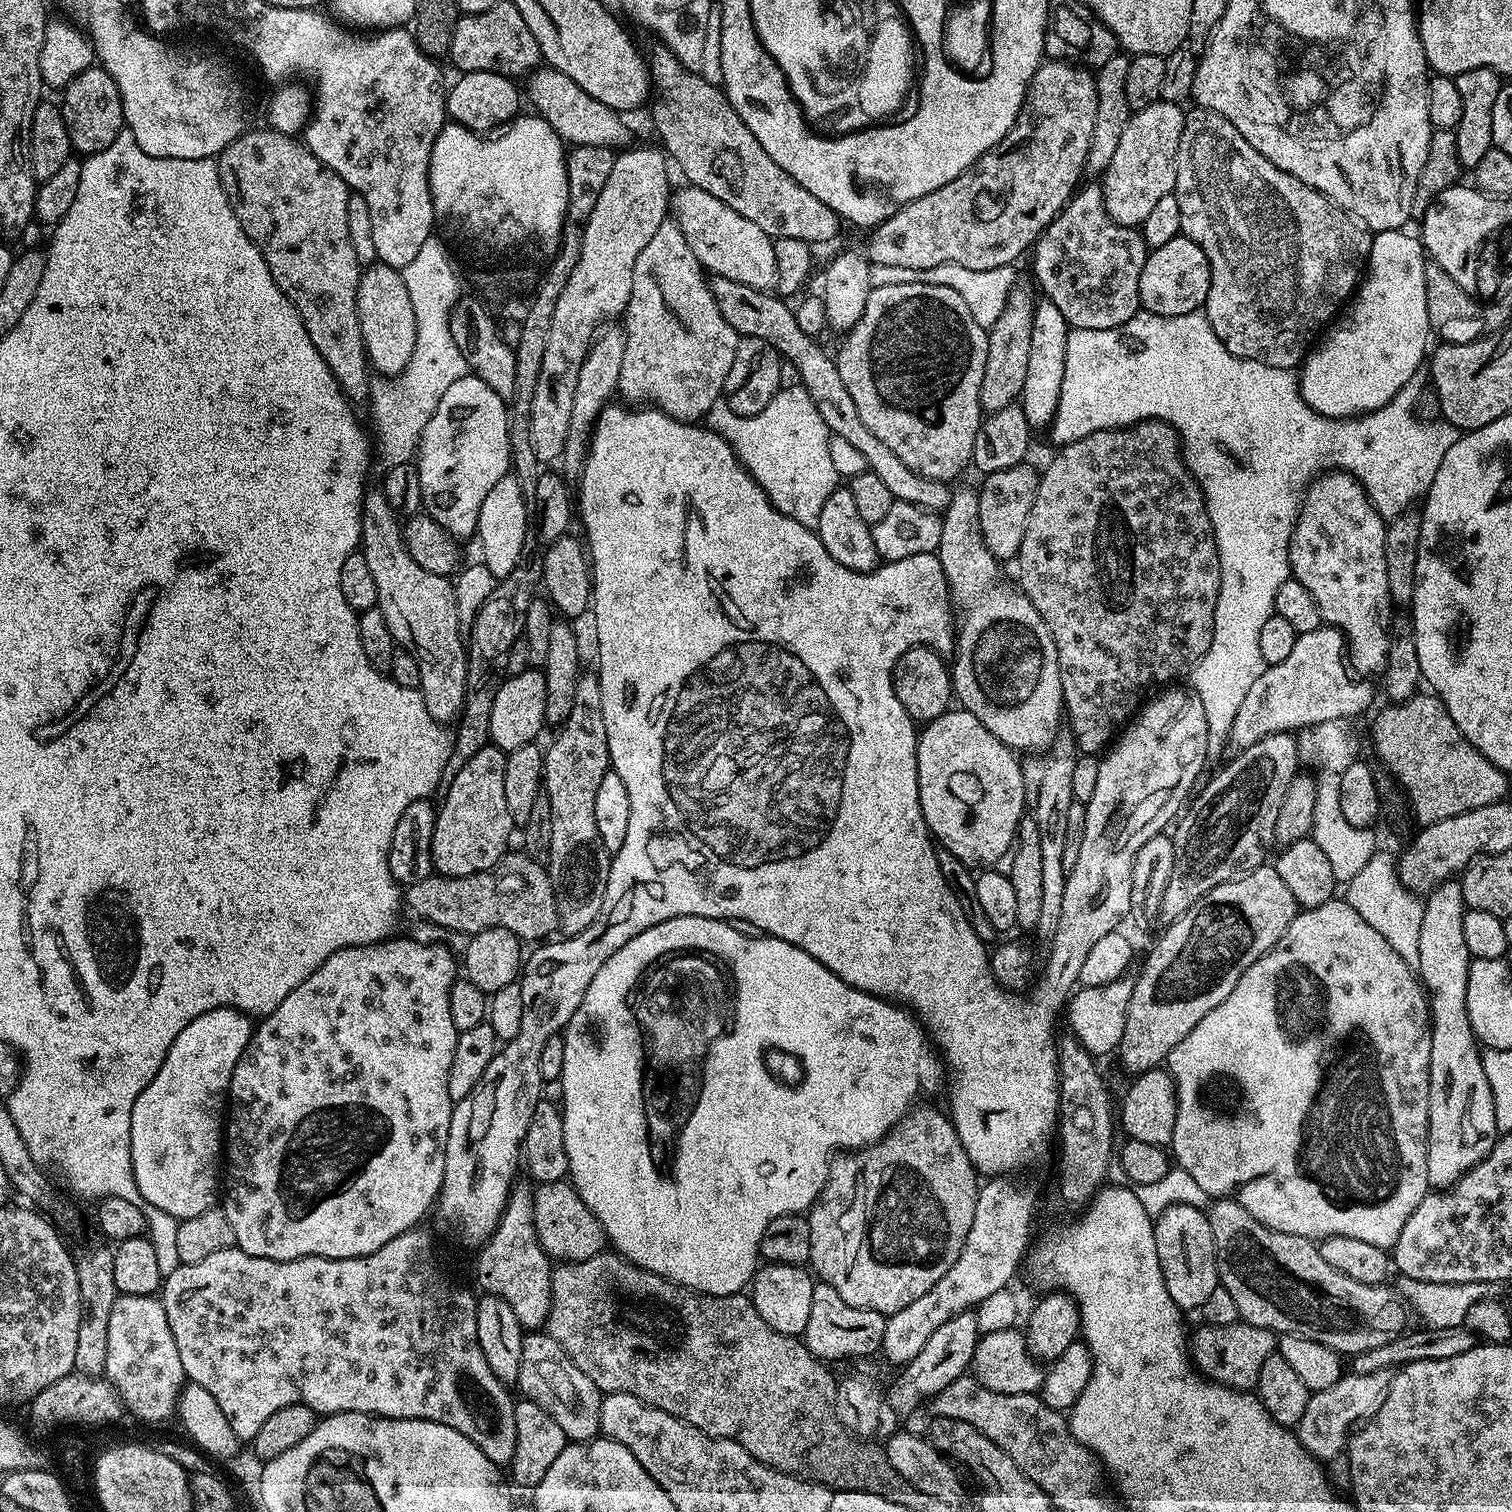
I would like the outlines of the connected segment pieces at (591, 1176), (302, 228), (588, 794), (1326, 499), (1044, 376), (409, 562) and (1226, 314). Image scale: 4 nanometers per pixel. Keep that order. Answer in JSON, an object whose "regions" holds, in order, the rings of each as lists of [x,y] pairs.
{"regions":[[[[683,916],[682,918],[670,918],[666,922],[658,922],[658,926],[650,926],[650,930],[642,930],[634,938],[622,946],[606,962],[602,962],[602,970],[594,974],[594,982],[590,982],[590,990],[582,998],[582,1006],[574,1010],[574,1018],[570,1018],[568,1027],[562,1035],[566,1046],[566,1058],[562,1062],[562,1074],[558,1081],[558,1087],[564,1091],[564,1137],[566,1138],[566,1158],[568,1159],[568,1176],[576,1193],[590,1206],[590,1210],[598,1218],[602,1226],[607,1243],[619,1255],[637,1268],[645,1268],[654,1274],[658,1274],[667,1280],[673,1280],[675,1284],[681,1284],[683,1288],[691,1288],[693,1292],[704,1292],[707,1296],[735,1296],[743,1293],[752,1283],[752,1277],[756,1274],[758,1257],[760,1256],[760,1243],[766,1226],[779,1216],[795,1216],[807,1213],[814,1201],[820,1197],[820,1191],[824,1189],[824,1183],[828,1180],[828,1166],[830,1157],[837,1150],[855,1150],[869,1144],[877,1144],[894,1125],[904,1117],[907,1112],[917,1103],[916,1095],[920,1088],[924,1092],[941,1091],[942,1088],[942,1060],[934,1051],[933,1045],[926,1039],[926,1033],[919,1020],[909,1009],[890,1000],[882,1000],[870,992],[863,992],[838,978],[822,962],[810,958],[806,950],[794,946],[790,942],[782,942],[773,936],[763,934],[751,934],[743,936],[735,923],[726,920],[711,920],[701,916]]],[[[271,126],[245,130],[238,139],[221,150],[216,165],[222,186],[230,198],[230,206],[242,222],[242,230],[258,246],[272,271],[274,282],[286,294],[310,334],[310,342],[340,384],[349,401],[367,401],[370,396],[368,370],[370,361],[364,351],[364,339],[358,322],[358,282],[362,265],[350,242],[350,226],[346,222],[350,190],[338,174],[327,171],[320,159],[296,136],[276,132]]],[[[585,671],[581,675],[574,690],[574,706],[555,732],[556,737],[553,738],[552,745],[544,752],[542,781],[543,791],[547,792],[550,798],[551,819],[550,850],[546,867],[548,877],[552,880],[552,887],[556,889],[556,906],[560,919],[558,928],[565,937],[569,937],[586,930],[586,926],[590,926],[590,922],[598,918],[598,910],[602,910],[602,898],[606,894],[606,882],[612,865],[612,856],[606,850],[606,846],[602,846],[602,838],[598,838],[598,822],[594,822],[594,798],[598,798],[598,786],[610,770],[606,722],[602,714],[602,690],[600,677],[595,671]]],[[[1329,470],[1316,477],[1308,486],[1307,493],[1300,506],[1300,517],[1296,519],[1296,529],[1292,532],[1292,541],[1288,551],[1288,565],[1292,568],[1292,576],[1310,590],[1314,602],[1320,611],[1320,619],[1325,625],[1339,628],[1344,634],[1345,641],[1348,645],[1348,659],[1351,667],[1355,669],[1361,677],[1373,678],[1379,677],[1386,666],[1388,654],[1388,626],[1392,623],[1394,615],[1394,605],[1390,598],[1390,586],[1386,578],[1386,521],[1378,514],[1378,510],[1373,506],[1372,501],[1364,493],[1364,487],[1360,481],[1353,478],[1352,473],[1342,472],[1339,470]]],[[[1040,298],[1032,315],[1030,330],[1030,363],[1026,366],[1026,382],[1022,382],[1019,398],[1020,409],[1026,414],[1028,427],[1033,430],[1047,429],[1052,423],[1062,394],[1062,378],[1066,374],[1066,342],[1069,326],[1062,318],[1062,310],[1054,302]]],[[[369,487],[364,494],[364,513],[360,519],[360,542],[366,562],[378,585],[376,607],[382,610],[386,626],[401,649],[415,652],[420,664],[419,691],[432,719],[455,721],[464,709],[467,690],[468,648],[462,638],[456,589],[446,576],[422,570],[406,548],[401,517],[392,509],[383,487]]],[[[1199,106],[1193,109],[1193,112],[1189,111],[1184,117],[1182,138],[1178,142],[1176,151],[1174,195],[1178,198],[1178,207],[1182,213],[1181,233],[1189,236],[1199,246],[1202,254],[1206,254],[1210,266],[1210,290],[1206,294],[1202,311],[1208,317],[1212,334],[1218,337],[1220,344],[1226,346],[1230,354],[1243,360],[1257,360],[1266,366],[1295,369],[1308,355],[1317,337],[1329,327],[1333,317],[1345,307],[1346,301],[1355,293],[1368,262],[1373,233],[1369,232],[1359,220],[1352,219],[1337,204],[1333,204],[1327,196],[1306,186],[1306,182],[1298,182],[1294,174],[1286,174],[1286,170],[1278,170],[1278,166],[1270,162],[1270,158],[1262,158],[1262,154],[1258,154],[1258,150],[1254,150],[1254,146],[1250,146],[1250,142],[1246,142],[1246,138],[1242,138],[1242,134],[1238,134],[1236,127],[1222,114],[1210,112],[1207,108]]]]}

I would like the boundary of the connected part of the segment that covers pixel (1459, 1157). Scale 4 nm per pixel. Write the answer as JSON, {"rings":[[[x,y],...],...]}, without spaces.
{"rings":[[[1459,879],[1444,881],[1433,892],[1427,893],[1422,914],[1422,934],[1418,934],[1418,976],[1428,997],[1432,1018],[1432,1045],[1430,1046],[1430,1118],[1428,1119],[1428,1183],[1433,1189],[1443,1190],[1461,1180],[1470,1169],[1478,1166],[1496,1144],[1496,1115],[1494,1094],[1486,1078],[1482,1048],[1472,1033],[1466,1010],[1466,982],[1470,957],[1462,938],[1462,918],[1466,911]]]}

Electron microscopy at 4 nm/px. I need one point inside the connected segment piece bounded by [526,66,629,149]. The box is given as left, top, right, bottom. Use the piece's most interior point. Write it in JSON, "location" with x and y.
{"location":[578,119]}

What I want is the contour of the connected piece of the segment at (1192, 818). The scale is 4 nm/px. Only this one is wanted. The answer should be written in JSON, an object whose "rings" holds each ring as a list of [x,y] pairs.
{"rings":[[[1275,732],[1258,742],[1254,742],[1254,746],[1237,751],[1235,753],[1236,757],[1204,789],[1202,789],[1203,787],[1199,789],[1199,792],[1201,791],[1200,797],[1196,801],[1193,799],[1187,805],[1186,811],[1179,817],[1178,823],[1175,825],[1175,828],[1177,827],[1176,832],[1173,831],[1171,833],[1172,845],[1174,846],[1174,870],[1170,870],[1170,882],[1166,882],[1166,894],[1162,894],[1159,919],[1161,925],[1167,926],[1173,924],[1182,914],[1186,914],[1186,910],[1190,910],[1190,906],[1194,906],[1194,902],[1198,902],[1200,896],[1204,896],[1210,890],[1214,890],[1214,886],[1222,886],[1226,882],[1244,875],[1246,872],[1254,871],[1254,869],[1261,867],[1265,863],[1264,855],[1267,854],[1268,847],[1273,847],[1274,844],[1274,822],[1278,818],[1278,809],[1282,807],[1282,798],[1286,798],[1286,790],[1290,786],[1292,777],[1297,775],[1298,772],[1296,764],[1298,765],[1298,761],[1300,760],[1300,749],[1297,737],[1294,737],[1295,735],[1292,732]]]}

